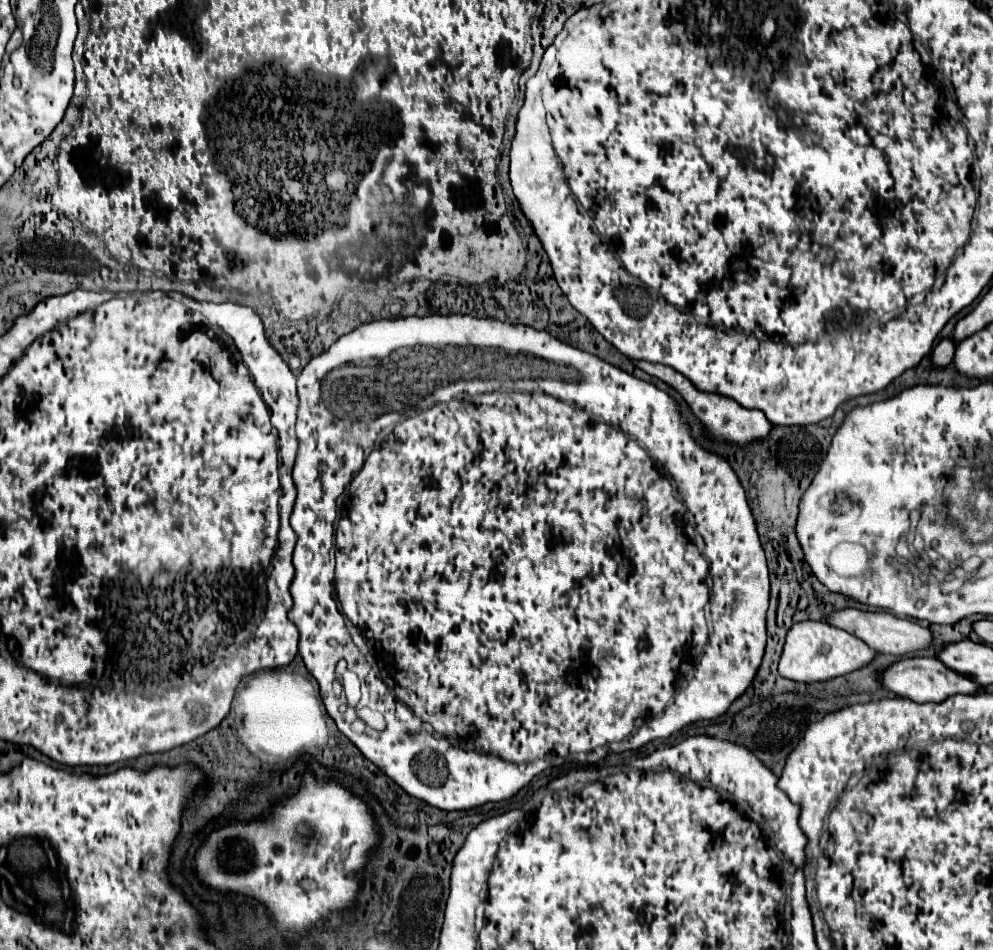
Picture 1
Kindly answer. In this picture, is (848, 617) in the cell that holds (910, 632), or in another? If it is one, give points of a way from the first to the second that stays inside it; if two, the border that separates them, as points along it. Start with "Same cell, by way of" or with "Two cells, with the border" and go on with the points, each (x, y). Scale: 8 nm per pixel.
Same cell, by way of (879, 622)

